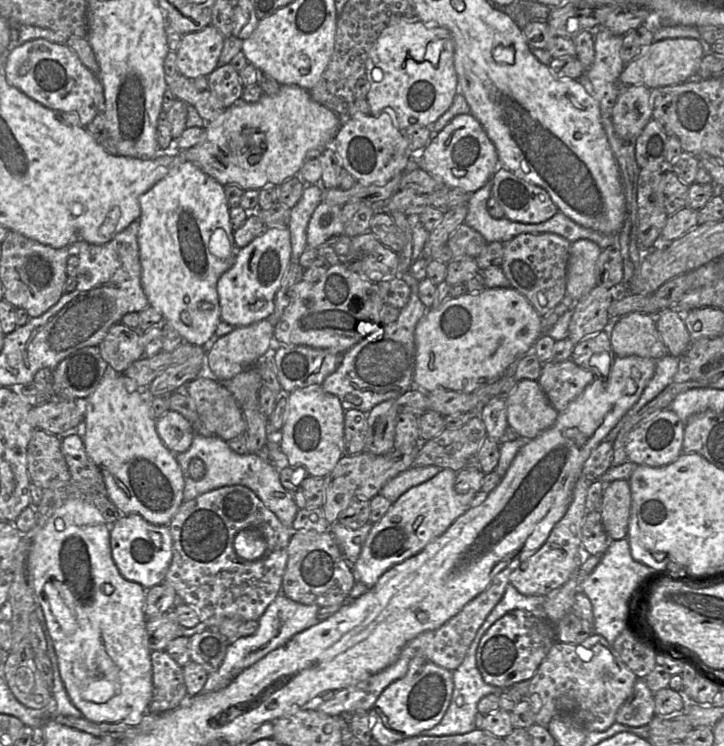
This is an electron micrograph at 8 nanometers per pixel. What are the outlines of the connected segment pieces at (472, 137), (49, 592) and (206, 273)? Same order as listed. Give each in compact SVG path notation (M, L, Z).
M472 114L454 116L436 136L433 136L431 132L431 140L428 140L424 149L423 161L420 162L421 169L440 180L447 188L461 188L471 194L482 188L491 179L497 165L501 166L496 148L480 122Z
M70 499L53 513L45 526L37 533L30 549L29 577L31 578L36 605L43 611L46 627L53 641L61 679L73 705L81 712L83 718L94 723L138 724L147 713L153 691L150 658L152 651L149 647L144 614L145 592L147 589L138 583L124 579L120 575L111 556L110 526L106 524L105 519L96 507L79 499Z
M183 162L141 195L139 206L141 215L137 239L141 284L149 306L162 314L164 321L174 327L183 342L203 346L221 322L217 282L232 267L240 250L235 245L224 187L193 163Z

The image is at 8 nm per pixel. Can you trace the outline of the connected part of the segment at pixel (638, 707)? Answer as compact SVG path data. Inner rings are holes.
M637 678L632 693L616 713L616 723L632 727L648 725L655 716L654 708L654 693L645 678Z

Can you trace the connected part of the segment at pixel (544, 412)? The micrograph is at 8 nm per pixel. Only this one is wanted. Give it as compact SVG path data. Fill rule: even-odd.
M535 380L517 382L505 403L508 426L525 441L536 438L553 426L558 416Z

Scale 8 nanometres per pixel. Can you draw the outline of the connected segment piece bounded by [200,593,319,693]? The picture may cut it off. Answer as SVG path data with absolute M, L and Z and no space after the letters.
M282 593L269 604L258 620L256 632L247 637L238 637L227 647L225 658L216 672L208 674L200 693L218 691L228 686L242 671L259 661L269 652L286 644L294 635L316 625L319 607L297 603Z

